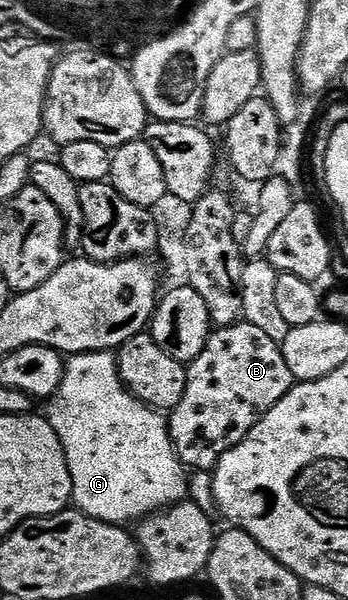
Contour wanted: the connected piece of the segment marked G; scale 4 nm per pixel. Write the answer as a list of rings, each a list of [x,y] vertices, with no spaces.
[[[101,350],[69,355],[65,364],[60,388],[48,400],[50,407],[44,414],[56,436],[60,436],[60,448],[64,448],[64,460],[68,460],[72,476],[72,502],[76,509],[101,522],[125,527],[130,524],[126,522],[137,524],[148,515],[183,501],[188,494],[188,470],[172,444],[169,421],[159,411],[145,406],[123,384],[117,357],[111,351]]]

